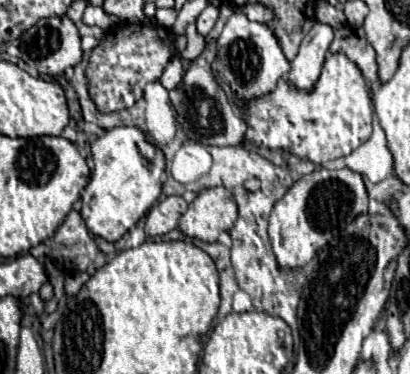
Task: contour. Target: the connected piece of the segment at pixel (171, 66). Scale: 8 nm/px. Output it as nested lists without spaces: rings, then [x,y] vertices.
[[[170,58],[170,62],[166,64],[166,68],[164,68],[164,72],[162,72],[162,76],[160,76],[160,82],[162,82],[162,86],[166,88],[166,90],[172,90],[172,88],[176,88],[178,86],[178,82],[182,80],[182,74],[184,74],[184,68],[182,68],[182,64],[180,64],[180,58]]]

